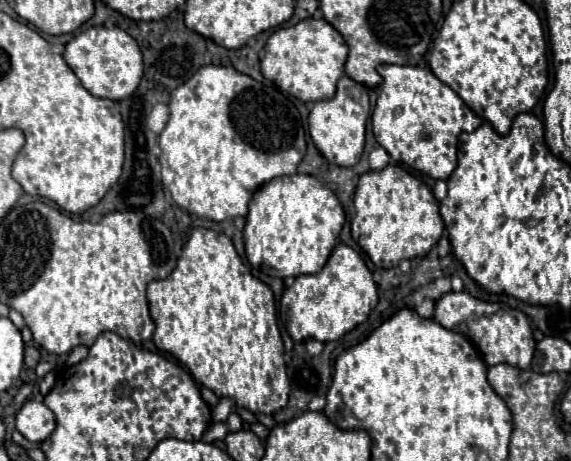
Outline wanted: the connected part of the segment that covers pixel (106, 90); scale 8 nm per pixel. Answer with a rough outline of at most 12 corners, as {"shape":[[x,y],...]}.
{"shape":[[92,26],[64,62],[96,98],[126,100],[142,52],[118,26]]}

